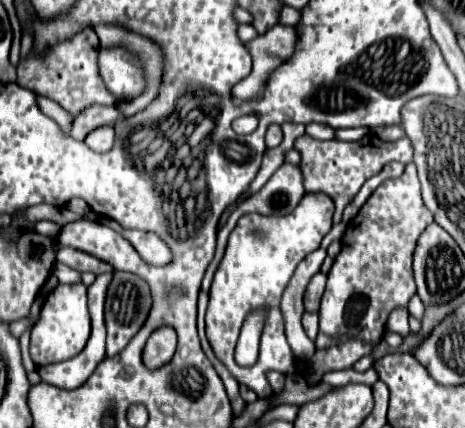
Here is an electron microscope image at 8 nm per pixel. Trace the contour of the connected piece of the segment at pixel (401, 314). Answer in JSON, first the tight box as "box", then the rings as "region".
{"box":[382,308,410,340],"region":[[[398,308],[390,314],[388,322],[386,322],[386,328],[384,328],[384,334],[382,334],[382,340],[386,338],[386,334],[390,332],[396,332],[400,336],[408,336],[410,328],[408,328],[408,310],[406,308]]]}

